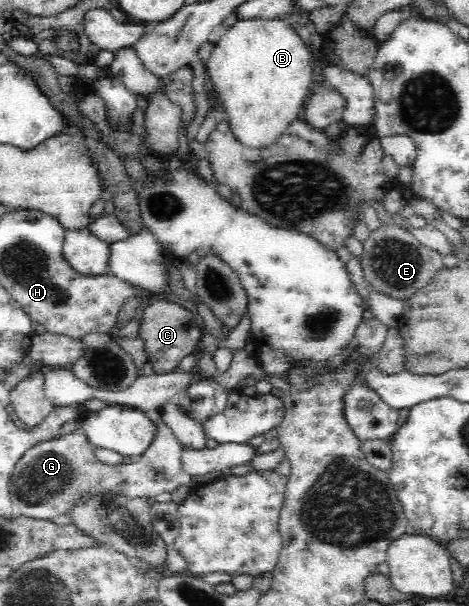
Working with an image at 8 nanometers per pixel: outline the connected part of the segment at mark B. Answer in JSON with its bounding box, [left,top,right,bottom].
[208,16,313,147]

